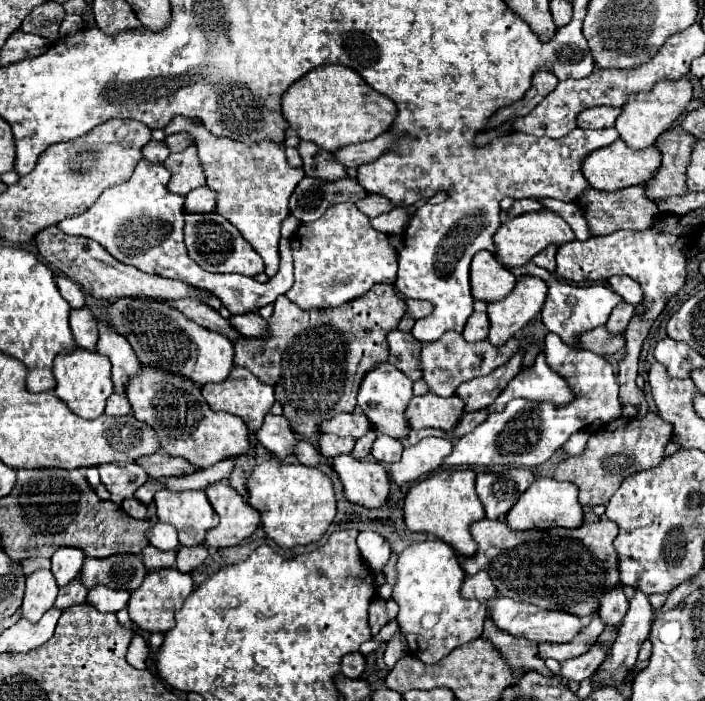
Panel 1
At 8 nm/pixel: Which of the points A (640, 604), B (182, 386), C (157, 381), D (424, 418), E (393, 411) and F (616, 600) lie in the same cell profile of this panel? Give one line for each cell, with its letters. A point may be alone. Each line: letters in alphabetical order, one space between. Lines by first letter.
A
B C
D
E
F

